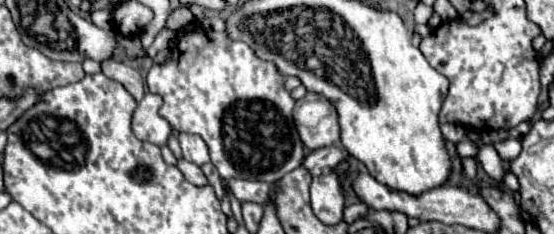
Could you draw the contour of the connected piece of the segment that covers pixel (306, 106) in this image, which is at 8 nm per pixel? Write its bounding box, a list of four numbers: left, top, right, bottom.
[294,93,340,149]

